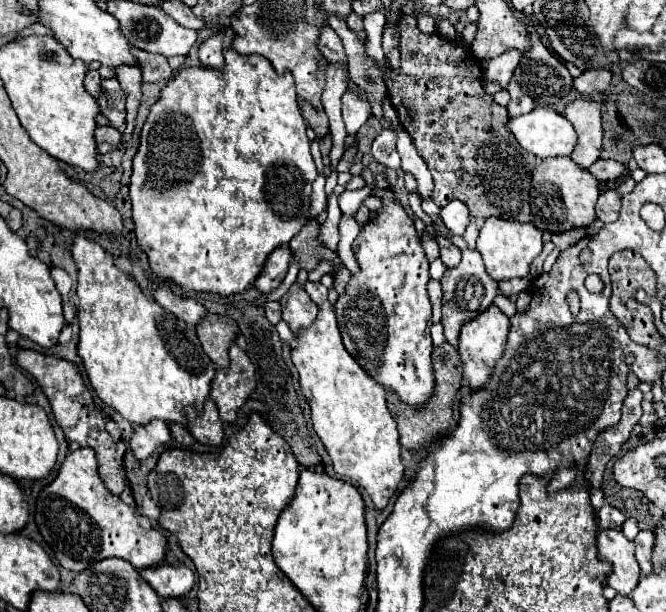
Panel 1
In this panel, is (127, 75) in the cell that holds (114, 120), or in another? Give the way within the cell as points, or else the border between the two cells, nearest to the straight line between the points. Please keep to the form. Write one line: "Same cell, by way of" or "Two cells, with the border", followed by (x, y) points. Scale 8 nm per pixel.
Two cells, with the border (115, 77), (118, 79), (118, 82), (120, 82), (122, 90), (124, 90), (124, 92), (126, 93), (125, 123)

